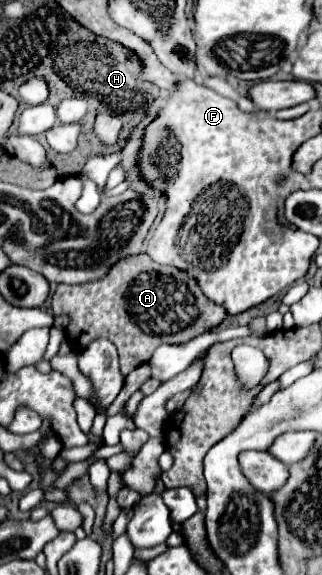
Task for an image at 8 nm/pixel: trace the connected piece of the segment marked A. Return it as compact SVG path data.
M146 254L128 256L128 258L120 260L116 266L110 268L110 272L102 280L80 284L80 286L60 284L52 296L52 310L54 310L54 316L70 318L70 322L66 326L66 334L68 334L70 342L80 342L80 336L112 340L118 346L120 366L122 366L124 376L128 372L132 372L134 368L138 368L140 364L146 364L158 346L184 344L184 342L192 340L194 336L200 336L200 334L216 328L226 318L226 310L222 306L212 304L202 294L196 280L192 280L186 272L182 272L174 266L156 264Z

